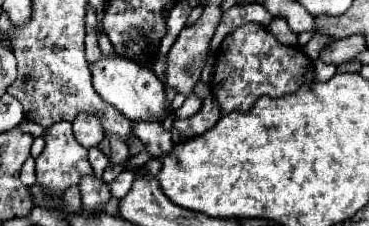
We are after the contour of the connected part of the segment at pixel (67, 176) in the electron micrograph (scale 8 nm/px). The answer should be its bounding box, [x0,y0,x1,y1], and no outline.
[35,122,95,198]

